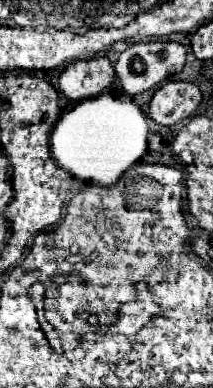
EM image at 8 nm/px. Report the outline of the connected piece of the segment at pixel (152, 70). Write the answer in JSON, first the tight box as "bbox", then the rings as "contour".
{"bbox":[115,41,187,95],"contour":[[[173,41],[139,43],[139,45],[131,45],[127,51],[123,51],[119,55],[119,59],[115,63],[115,71],[117,71],[117,77],[123,85],[123,89],[129,95],[137,95],[137,93],[143,93],[143,91],[155,87],[157,83],[181,73],[183,65],[185,65],[185,55],[187,55],[187,49],[181,43],[173,43]]]}

